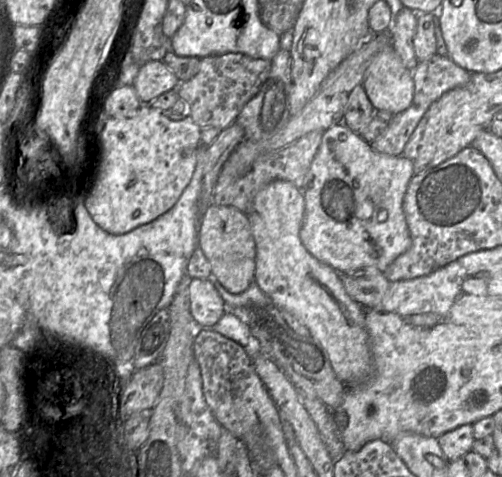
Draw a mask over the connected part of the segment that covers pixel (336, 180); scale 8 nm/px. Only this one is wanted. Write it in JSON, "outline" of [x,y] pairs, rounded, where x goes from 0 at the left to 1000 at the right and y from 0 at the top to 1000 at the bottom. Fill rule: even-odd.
{"outline":[[[683,258],[659,264],[643,279],[610,386],[600,396],[608,417],[606,459],[598,480],[602,512],[618,532],[675,574],[699,574],[731,560],[765,570],[821,509],[803,417],[825,365],[823,344],[811,329],[751,319],[739,300]]]}

